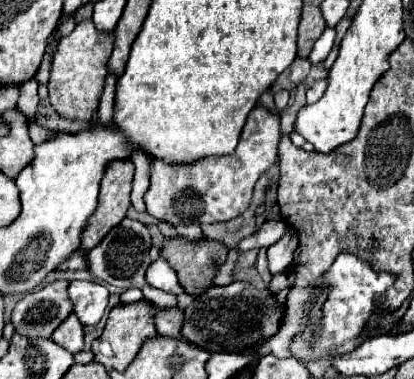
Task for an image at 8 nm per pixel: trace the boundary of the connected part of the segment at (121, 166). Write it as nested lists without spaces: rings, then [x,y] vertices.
[[[131,160],[111,162],[111,166],[107,166],[107,174],[101,182],[99,206],[95,214],[91,214],[91,218],[87,220],[87,226],[83,228],[81,234],[81,244],[79,244],[81,250],[95,248],[105,238],[105,234],[125,218],[131,206],[129,194],[131,194],[133,174],[135,174],[135,166]]]

